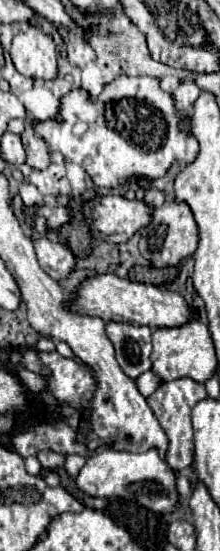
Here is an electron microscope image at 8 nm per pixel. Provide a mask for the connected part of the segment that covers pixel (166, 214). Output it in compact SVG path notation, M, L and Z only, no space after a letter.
M173 202L169 206L155 208L153 220L149 226L145 226L141 230L141 240L139 240L141 256L147 258L151 262L151 266L155 266L155 268L179 266L181 260L195 254L197 246L199 246L199 228L197 228L197 222L195 222L189 206L183 202Z

